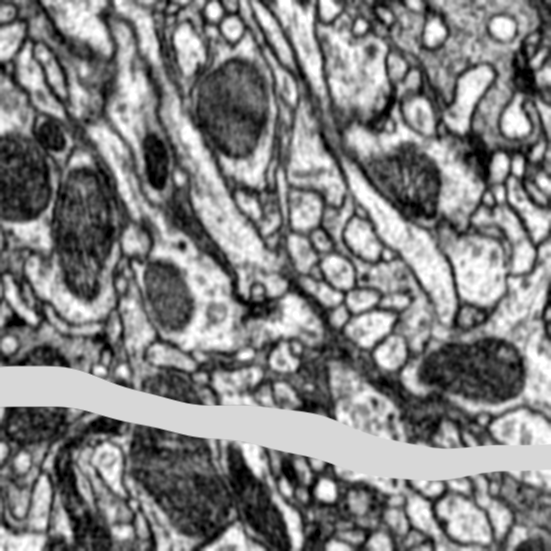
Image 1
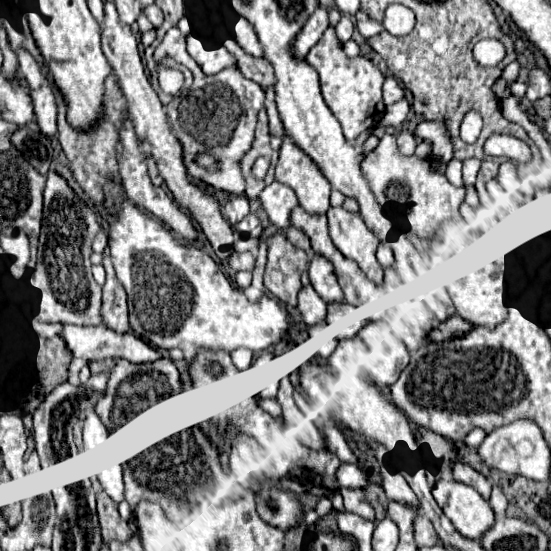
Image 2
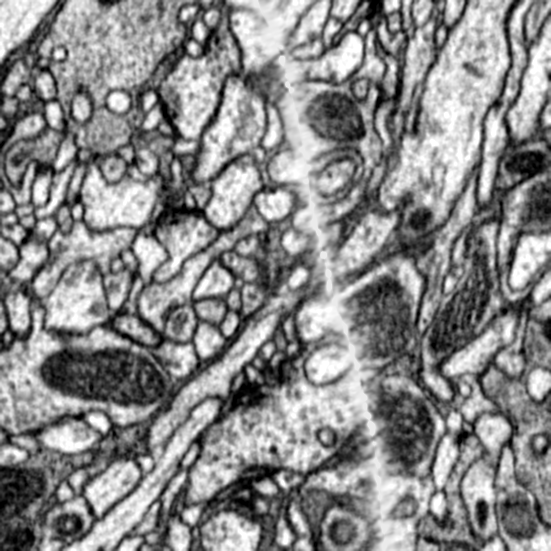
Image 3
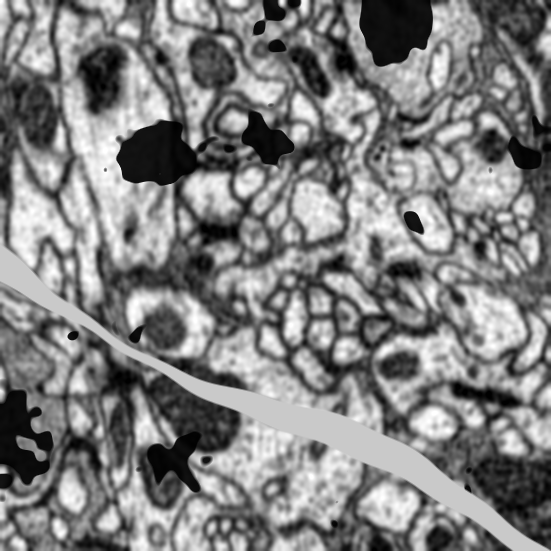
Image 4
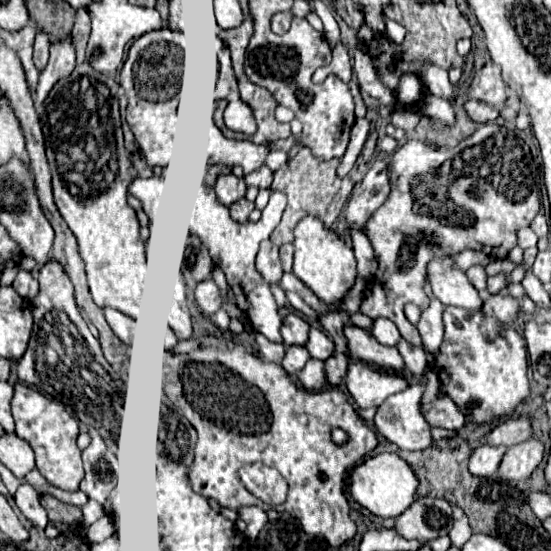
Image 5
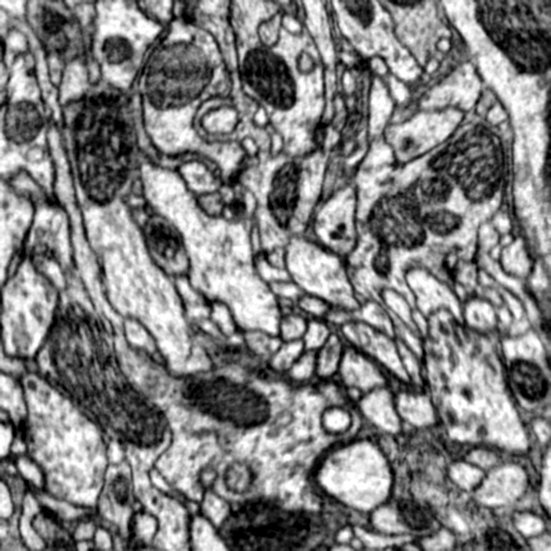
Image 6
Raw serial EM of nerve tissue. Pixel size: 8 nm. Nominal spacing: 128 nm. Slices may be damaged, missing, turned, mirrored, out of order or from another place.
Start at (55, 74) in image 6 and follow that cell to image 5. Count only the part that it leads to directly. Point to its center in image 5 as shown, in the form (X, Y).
(42, 41)

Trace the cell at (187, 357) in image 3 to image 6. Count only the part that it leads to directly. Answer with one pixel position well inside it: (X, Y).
(304, 369)

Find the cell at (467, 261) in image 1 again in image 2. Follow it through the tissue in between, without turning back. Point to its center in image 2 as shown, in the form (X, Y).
(479, 291)

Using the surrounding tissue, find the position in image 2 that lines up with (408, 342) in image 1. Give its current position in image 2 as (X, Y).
(412, 352)

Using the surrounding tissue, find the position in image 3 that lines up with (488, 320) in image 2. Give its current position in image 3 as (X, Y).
(67, 314)

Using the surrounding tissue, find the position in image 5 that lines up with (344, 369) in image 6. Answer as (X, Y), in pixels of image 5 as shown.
(339, 387)

